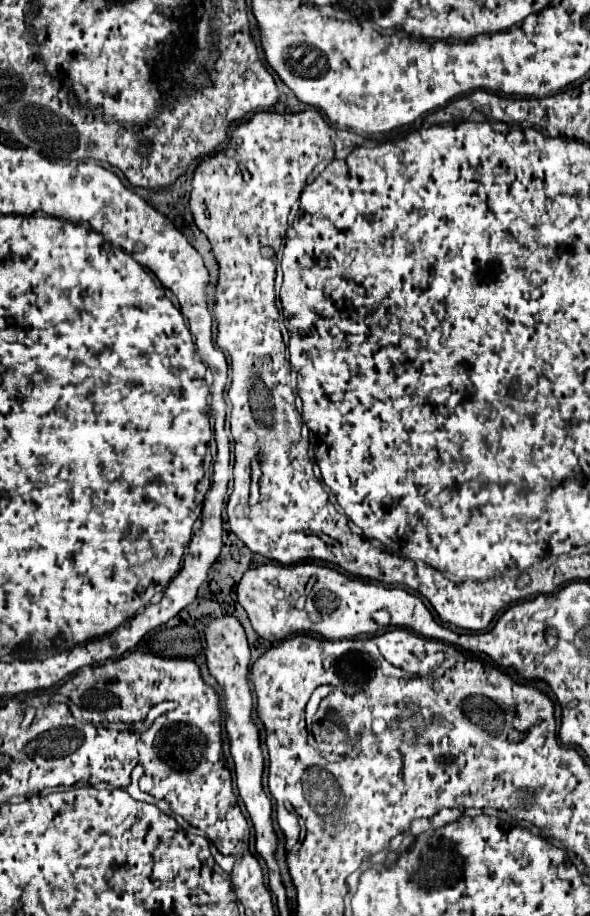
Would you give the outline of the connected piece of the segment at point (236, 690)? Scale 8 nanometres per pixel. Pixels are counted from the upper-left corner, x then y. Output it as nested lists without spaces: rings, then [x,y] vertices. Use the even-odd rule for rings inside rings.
[[[234,616],[224,618],[212,618],[212,622],[206,628],[206,662],[210,674],[218,680],[218,684],[224,690],[224,708],[228,714],[226,730],[230,736],[230,752],[236,764],[236,786],[238,794],[252,818],[254,830],[256,830],[256,852],[266,860],[270,872],[278,872],[276,864],[276,848],[278,848],[278,836],[272,826],[272,804],[266,798],[262,790],[262,770],[264,770],[264,756],[260,750],[260,736],[258,728],[252,722],[252,694],[248,686],[248,666],[250,666],[250,648],[244,634],[244,628]]]

